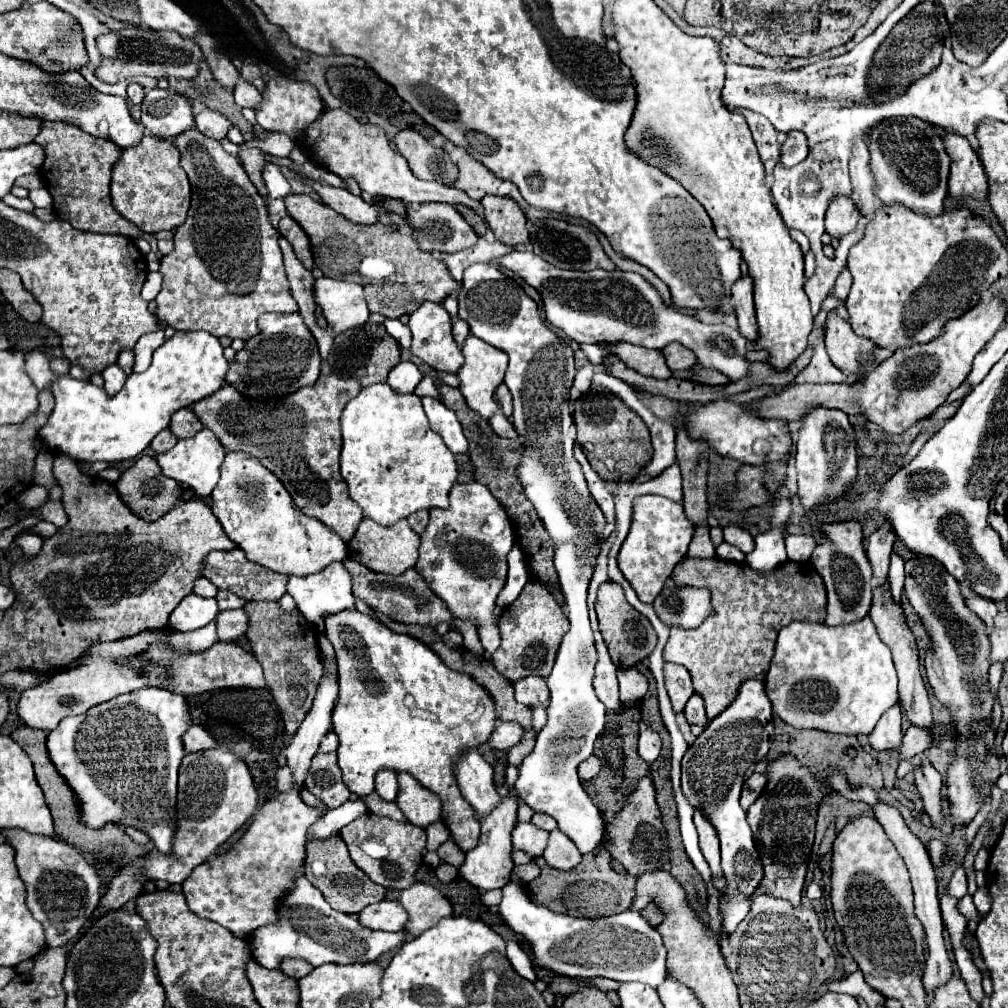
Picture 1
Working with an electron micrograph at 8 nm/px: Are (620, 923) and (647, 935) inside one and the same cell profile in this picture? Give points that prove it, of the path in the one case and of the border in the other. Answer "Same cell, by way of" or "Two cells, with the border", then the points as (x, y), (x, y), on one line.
Same cell, by way of (645, 930)

